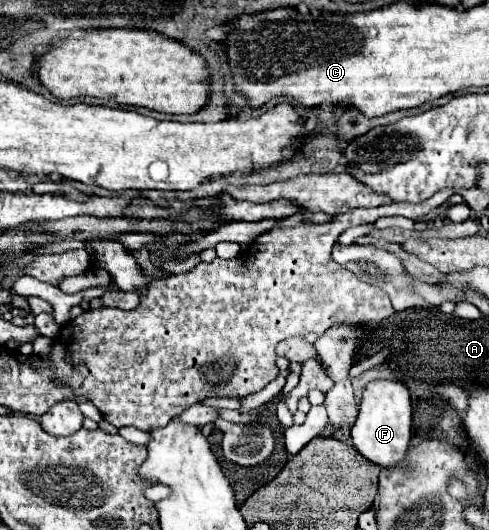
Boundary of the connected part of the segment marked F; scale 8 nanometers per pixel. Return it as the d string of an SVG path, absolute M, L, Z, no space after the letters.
M398 380L368 382L358 406L358 418L352 426L354 448L370 462L388 468L404 458L412 434L412 402L408 388Z

